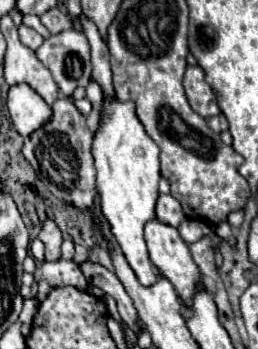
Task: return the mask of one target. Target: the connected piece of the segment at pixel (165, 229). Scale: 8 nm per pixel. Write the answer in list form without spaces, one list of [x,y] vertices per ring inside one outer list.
[[[152,220],[152,222],[146,224],[144,236],[146,236],[150,260],[152,260],[152,264],[156,266],[156,270],[158,270],[168,282],[172,282],[172,286],[176,288],[180,300],[182,300],[186,306],[192,306],[192,298],[198,294],[202,274],[200,274],[196,262],[192,260],[190,250],[188,250],[188,246],[184,244],[184,240],[180,238],[178,230],[172,228],[172,226],[166,226],[166,224],[158,222],[158,220]]]

